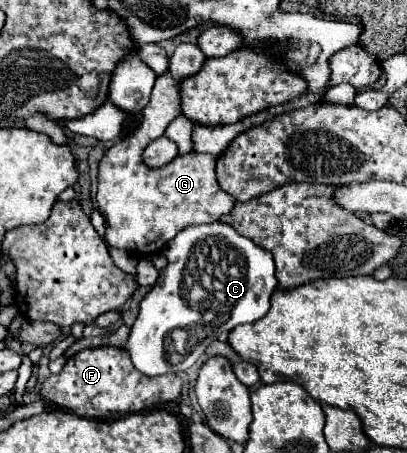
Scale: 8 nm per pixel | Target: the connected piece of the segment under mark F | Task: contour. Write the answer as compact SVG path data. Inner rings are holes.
M97 346L67 358L61 374L49 376L47 382L41 386L41 398L47 398L49 402L63 406L79 416L103 418L111 412L131 414L155 408L169 400L177 400L181 394L181 384L183 382L177 374L153 378L139 374L139 370L135 370L129 354L123 348Z

